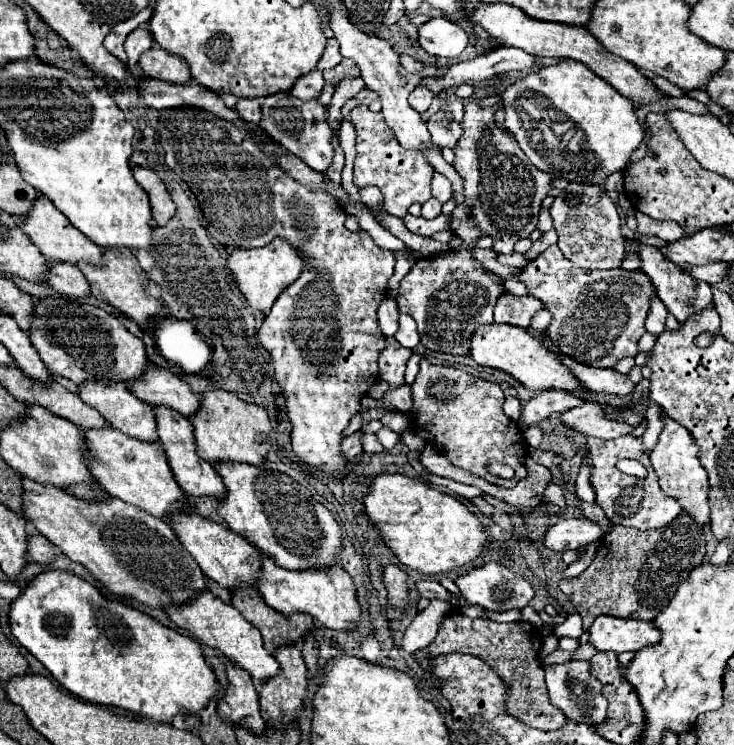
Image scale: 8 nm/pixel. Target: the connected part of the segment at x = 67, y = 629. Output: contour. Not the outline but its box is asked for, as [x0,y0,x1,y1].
[9,569,219,723]

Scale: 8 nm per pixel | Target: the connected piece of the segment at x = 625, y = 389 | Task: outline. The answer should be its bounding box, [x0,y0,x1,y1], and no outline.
[561,357,633,397]

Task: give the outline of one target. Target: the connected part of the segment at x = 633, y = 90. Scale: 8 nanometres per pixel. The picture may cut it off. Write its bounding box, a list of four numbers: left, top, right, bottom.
[473,3,667,105]

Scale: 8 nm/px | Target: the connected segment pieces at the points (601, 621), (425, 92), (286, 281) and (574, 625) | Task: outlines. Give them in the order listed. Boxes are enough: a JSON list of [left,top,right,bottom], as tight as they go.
[[589,615,661,651],[409,87,433,113],[227,237,303,313],[555,613,583,637]]

